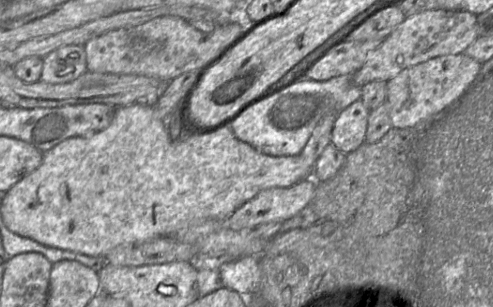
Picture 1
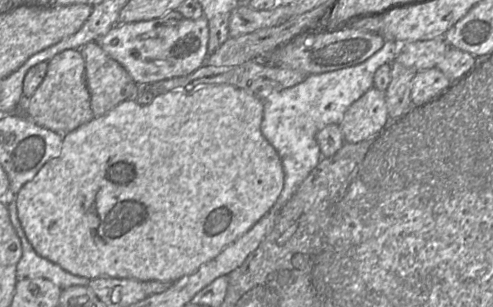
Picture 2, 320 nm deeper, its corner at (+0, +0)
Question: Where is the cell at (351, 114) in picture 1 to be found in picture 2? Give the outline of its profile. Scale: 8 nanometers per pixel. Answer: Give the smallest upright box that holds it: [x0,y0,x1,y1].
[339,88,390,143]

